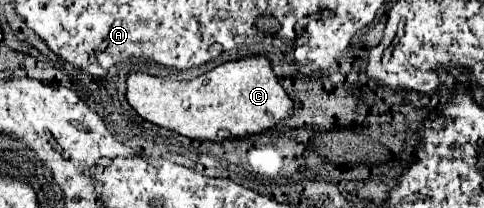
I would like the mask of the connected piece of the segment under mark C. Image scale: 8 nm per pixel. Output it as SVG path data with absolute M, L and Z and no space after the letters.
M250 56L250 58L240 58L234 62L226 62L198 78L192 80L162 80L156 76L150 76L146 72L130 72L128 80L128 104L148 122L170 128L182 136L194 138L194 140L222 140L226 138L226 132L230 138L240 138L246 134L258 134L268 128L272 128L276 122L288 118L292 114L294 102L290 96L284 92L278 76L274 74L270 60L266 56Z

